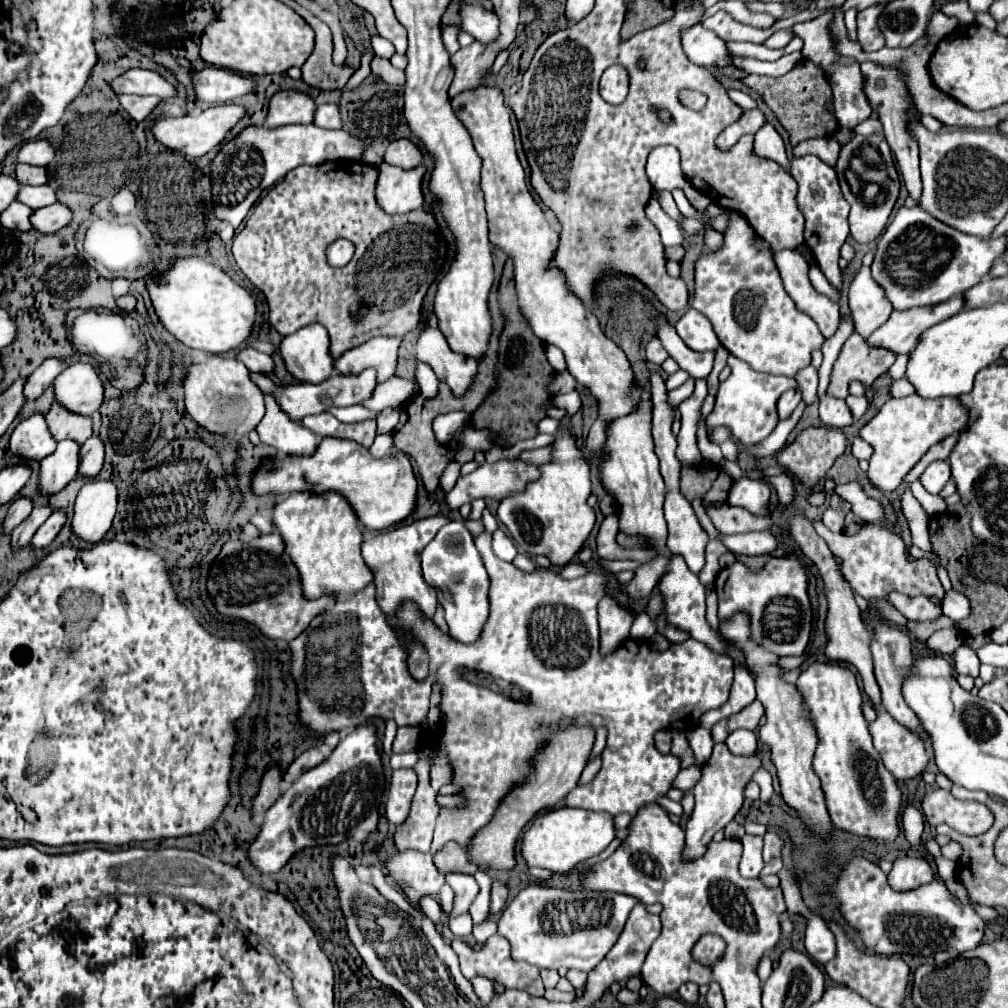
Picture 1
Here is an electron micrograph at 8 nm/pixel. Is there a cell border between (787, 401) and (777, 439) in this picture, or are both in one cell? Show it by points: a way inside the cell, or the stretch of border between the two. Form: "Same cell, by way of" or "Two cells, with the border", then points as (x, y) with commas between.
Two cells, with the border (778, 419), (788, 419), (792, 415), (796, 407), (798, 407), (798, 404), (800, 403), (800, 401), (802, 401), (802, 399)

